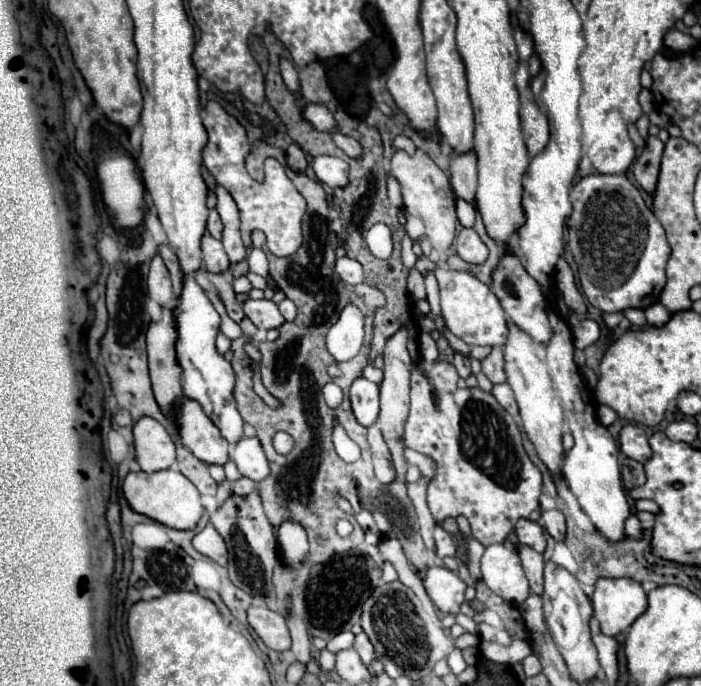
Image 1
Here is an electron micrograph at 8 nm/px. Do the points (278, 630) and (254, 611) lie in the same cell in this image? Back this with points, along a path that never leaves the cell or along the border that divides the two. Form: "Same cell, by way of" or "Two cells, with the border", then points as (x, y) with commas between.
Same cell, by way of (256, 622)

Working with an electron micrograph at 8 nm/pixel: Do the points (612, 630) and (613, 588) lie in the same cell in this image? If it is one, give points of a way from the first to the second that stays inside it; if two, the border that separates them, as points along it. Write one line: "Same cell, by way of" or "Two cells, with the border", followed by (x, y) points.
Same cell, by way of (616, 609)

